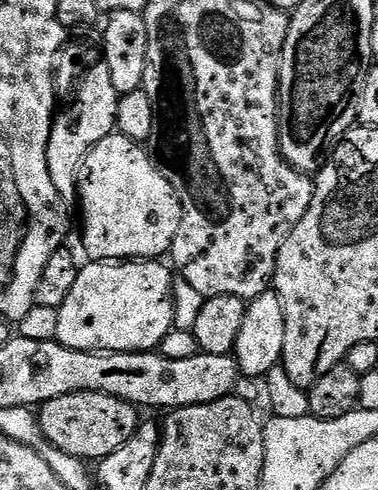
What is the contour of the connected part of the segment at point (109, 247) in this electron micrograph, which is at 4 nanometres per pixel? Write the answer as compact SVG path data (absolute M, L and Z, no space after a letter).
M116 131L91 147L77 177L77 201L85 228L81 237L90 262L161 259L172 250L175 235L179 235L183 207L175 187L167 183L157 162L138 142Z

